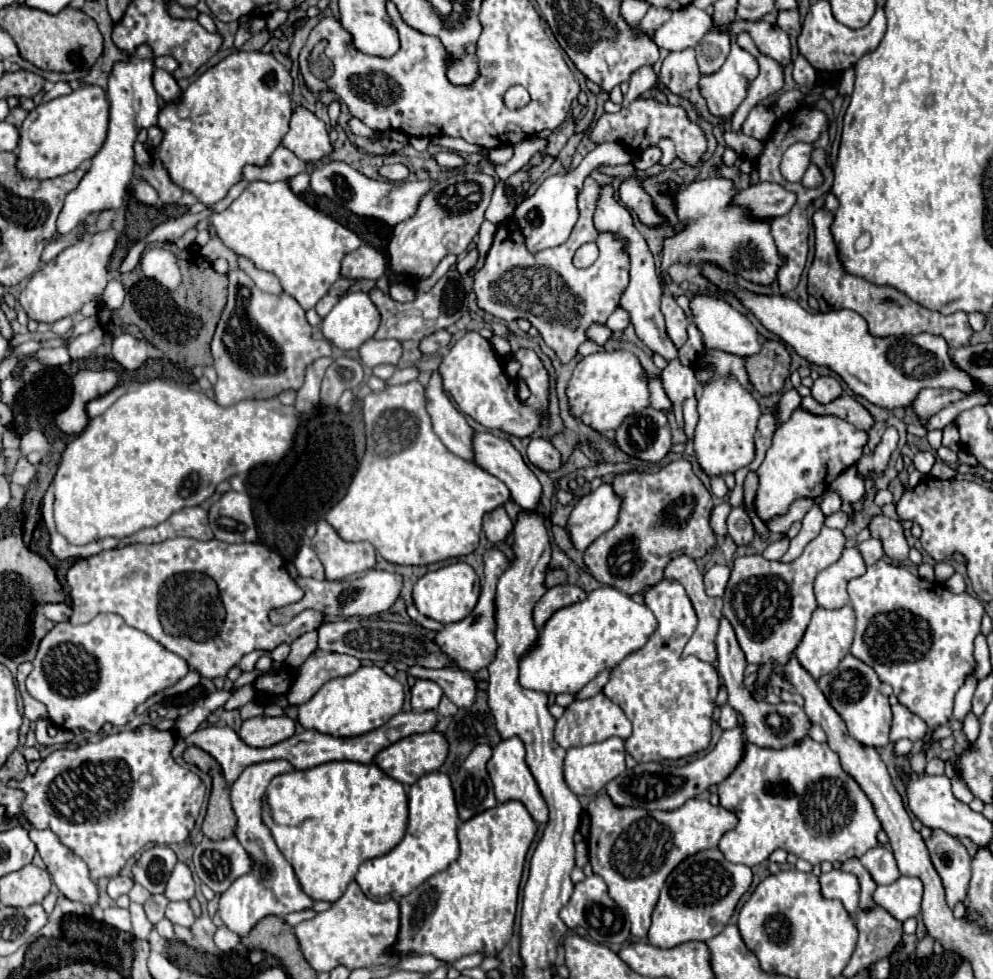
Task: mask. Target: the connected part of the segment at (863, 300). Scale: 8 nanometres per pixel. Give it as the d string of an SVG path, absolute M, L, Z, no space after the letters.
M825 208L815 211L812 222L815 231L815 257L812 268L808 272L808 292L820 302L820 310L842 310L850 308L858 312L866 322L868 330L874 336L902 336L902 334L940 334L946 338L948 346L952 350L966 346L972 336L972 328L968 324L968 314L966 312L954 312L950 316L944 316L940 312L932 312L916 302L912 302L908 296L894 288L884 288L876 286L864 278L852 276L844 270L842 260L838 258L838 248L834 242L834 236L830 231L834 219L834 213Z

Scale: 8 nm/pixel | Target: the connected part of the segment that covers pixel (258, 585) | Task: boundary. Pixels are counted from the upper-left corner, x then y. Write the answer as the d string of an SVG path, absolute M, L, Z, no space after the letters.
M172 538L172 540L164 540L160 544L134 544L134 546L124 546L124 548L112 548L112 550L102 550L100 554L94 554L90 558L84 558L84 560L78 560L70 566L68 570L68 586L70 586L70 598L72 598L72 616L70 616L70 624L86 624L90 622L94 616L102 614L102 612L114 612L114 614L120 614L124 618L124 622L132 628L138 628L142 632L146 632L150 638L154 638L156 642L160 642L166 650L178 654L180 658L184 658L190 666L190 670L198 672L200 676L204 678L216 678L216 676L226 676L228 670L232 666L236 666L240 662L240 658L252 650L272 650L276 648L278 644L286 642L290 644L292 640L296 640L298 636L302 636L304 632L312 632L316 630L324 616L320 616L320 612L316 610L304 610L300 612L294 620L290 620L288 624L278 624L274 626L270 622L270 612L272 610L278 610L286 604L292 604L296 600L302 598L304 592L300 592L300 588L296 586L296 582L288 576L287 567L285 561L281 556L278 556L276 552L272 552L270 548L266 548L264 544L224 544L220 540L208 540L208 542L202 542L202 540L192 540L192 538Z

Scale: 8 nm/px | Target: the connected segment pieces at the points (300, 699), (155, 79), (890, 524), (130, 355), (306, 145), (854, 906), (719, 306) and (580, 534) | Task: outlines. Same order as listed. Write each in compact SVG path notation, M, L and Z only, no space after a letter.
M314 650L308 660L300 666L300 674L296 676L290 692L288 702L290 704L304 704L308 702L324 682L348 676L360 668L360 660L348 654L330 654L322 650Z
M156 68L154 70L154 76L152 76L152 84L156 88L156 94L166 102L166 104L174 104L180 100L182 96L182 90L178 86L178 82L174 80L172 74L168 74L166 70L160 70Z
M884 514L872 516L868 530L872 538L878 538L884 546L884 554L892 560L906 560L908 558L908 542L902 532L902 524L898 520L886 518Z
M120 334L114 338L112 344L112 356L116 362L120 362L126 370L136 370L142 366L148 358L148 344L142 340L136 340L130 334Z
M304 108L292 114L290 132L284 136L282 144L304 162L318 162L328 158L334 150L324 122Z
M832 870L828 874L820 876L820 886L824 898L838 898L842 900L844 908L848 914L856 914L858 910L858 896L860 896L860 886L856 876L844 872L844 870Z
M698 294L698 296L690 298L690 312L692 312L692 320L694 320L696 328L702 334L704 348L730 352L736 356L752 356L756 352L760 352L760 334L756 332L756 328L748 322L746 316L742 316L738 310L734 310L722 298Z
M602 484L598 490L582 496L566 524L574 548L584 552L600 534L608 532L616 524L618 510L620 500L610 484Z

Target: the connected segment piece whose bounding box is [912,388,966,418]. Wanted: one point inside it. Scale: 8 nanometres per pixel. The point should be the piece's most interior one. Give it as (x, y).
(929, 401)

